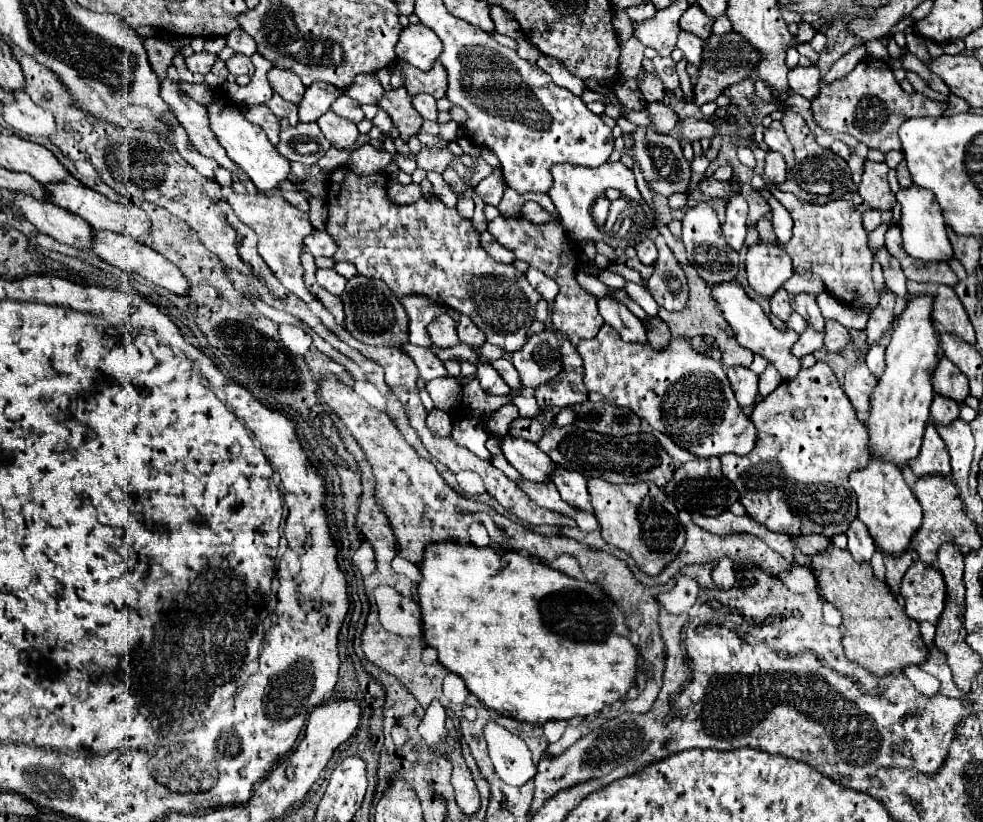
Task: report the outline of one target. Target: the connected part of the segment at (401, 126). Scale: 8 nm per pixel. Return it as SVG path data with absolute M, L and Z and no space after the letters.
M404 87L386 91L384 97L380 99L378 107L382 107L390 115L394 127L400 131L402 141L408 141L410 137L414 137L420 131L422 117L416 115L416 111L410 103L410 95Z

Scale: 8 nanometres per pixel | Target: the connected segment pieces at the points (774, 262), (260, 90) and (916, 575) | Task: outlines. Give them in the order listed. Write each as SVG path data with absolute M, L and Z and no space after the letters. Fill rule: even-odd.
M758 241L748 249L746 273L750 287L764 299L770 299L794 273L790 257L776 245Z
M258 53L252 55L250 59L256 67L250 83L239 86L236 82L225 82L222 86L224 94L233 102L244 105L243 107L264 105L273 96L273 90L270 89L270 83L266 79L266 71L272 67L272 63Z
M920 561L912 563L902 579L900 593L904 597L906 615L910 619L918 623L928 621L932 625L938 623L946 599L946 587L940 571L926 567Z

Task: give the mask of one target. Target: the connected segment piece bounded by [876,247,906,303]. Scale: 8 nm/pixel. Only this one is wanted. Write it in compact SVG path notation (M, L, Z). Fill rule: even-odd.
M886 247L878 251L876 259L882 265L886 287L898 297L898 303L902 303L906 299L906 277L904 277L904 273L900 269L900 263L886 251Z

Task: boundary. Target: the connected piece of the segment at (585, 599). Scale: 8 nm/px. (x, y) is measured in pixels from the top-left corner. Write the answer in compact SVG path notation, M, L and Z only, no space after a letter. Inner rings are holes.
M452 541L430 543L418 567L422 581L416 597L422 611L422 639L438 651L438 663L460 675L468 691L488 709L542 725L548 719L568 721L576 715L596 715L604 703L626 699L636 679L638 653L628 641L622 609L610 605L592 583L576 581L518 551Z

